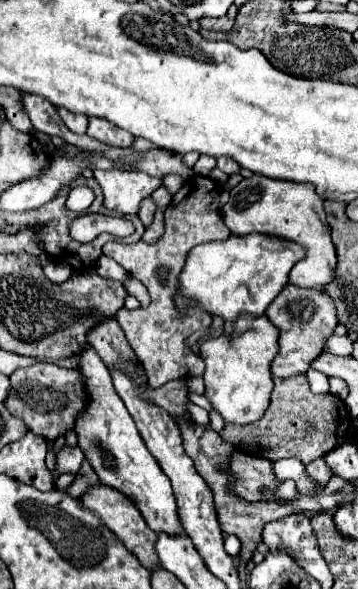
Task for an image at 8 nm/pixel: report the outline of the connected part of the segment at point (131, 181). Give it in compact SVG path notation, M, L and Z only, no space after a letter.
M94 170L94 178L102 188L104 206L120 214L138 214L140 202L162 184L160 178L146 172L124 170Z

